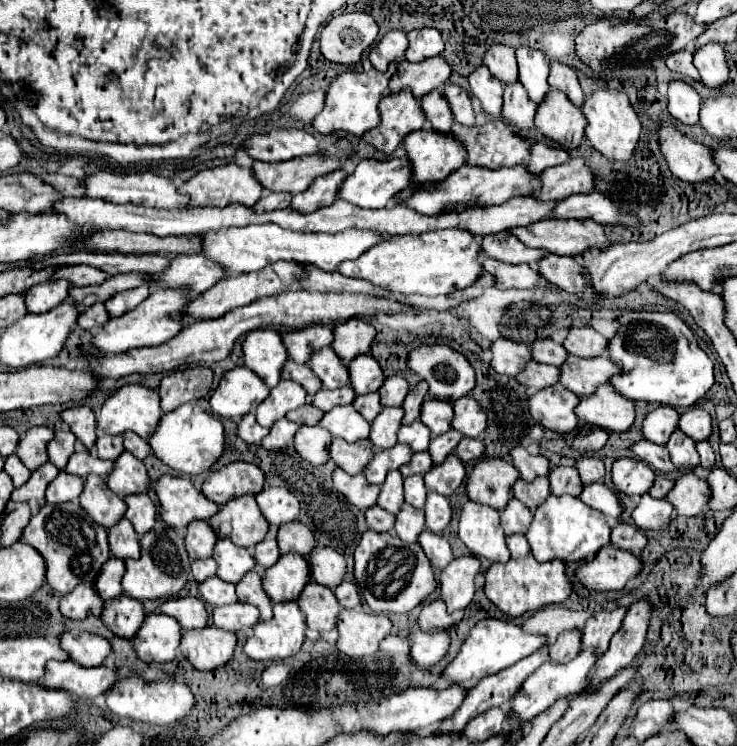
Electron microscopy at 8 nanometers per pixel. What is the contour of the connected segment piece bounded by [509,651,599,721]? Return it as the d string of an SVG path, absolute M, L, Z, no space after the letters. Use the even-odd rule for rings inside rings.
M581 651L575 659L571 659L571 663L555 663L555 661L543 663L521 685L521 689L517 691L515 699L509 705L509 711L513 711L521 721L529 721L537 713L541 713L547 707L551 707L557 699L569 697L569 695L575 695L575 693L583 691L583 687L587 685L587 675L591 673L591 667L595 667L597 661L599 661L599 657L595 655L595 651Z

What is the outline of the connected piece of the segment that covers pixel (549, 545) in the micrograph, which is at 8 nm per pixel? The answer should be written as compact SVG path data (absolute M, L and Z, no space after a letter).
M549 495L547 503L533 511L533 521L525 537L537 561L583 561L589 555L595 555L601 547L609 545L609 533L611 529L607 527L603 513L591 509L579 497Z

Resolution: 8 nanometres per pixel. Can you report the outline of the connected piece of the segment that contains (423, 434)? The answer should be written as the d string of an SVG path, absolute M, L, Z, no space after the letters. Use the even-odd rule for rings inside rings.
M415 421L415 423L403 425L403 427L399 429L397 441L409 445L413 451L427 451L429 435L431 435L431 431L429 431L421 421Z

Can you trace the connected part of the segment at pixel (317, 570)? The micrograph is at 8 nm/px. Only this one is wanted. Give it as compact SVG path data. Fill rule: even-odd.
M317 545L315 551L311 551L307 561L309 561L309 567L311 567L313 581L323 583L331 589L335 589L345 577L345 557L339 555L331 547Z

